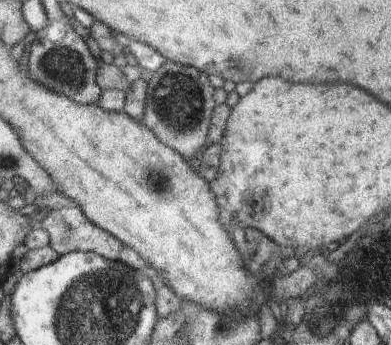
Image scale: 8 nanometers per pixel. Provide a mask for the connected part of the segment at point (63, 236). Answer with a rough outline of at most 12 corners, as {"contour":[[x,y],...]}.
{"contour":[[81,206],[41,223],[61,255],[80,251],[120,260],[125,243],[90,221]]}

